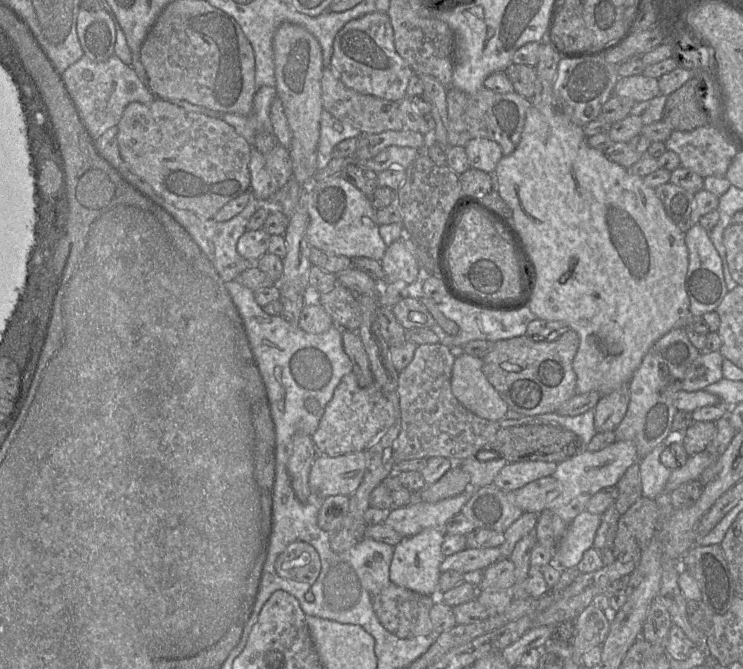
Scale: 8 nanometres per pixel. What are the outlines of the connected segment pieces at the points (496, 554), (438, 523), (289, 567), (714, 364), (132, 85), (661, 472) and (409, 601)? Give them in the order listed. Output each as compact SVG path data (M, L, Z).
M499 547L493 548L466 548L460 552L444 557L440 564L441 573L454 570L461 574L482 569L501 559Z
M468 488L459 495L438 502L415 502L404 507L393 507L383 523L404 537L416 535L428 528L444 530L446 522L461 512L476 491Z
M294 541L277 557L275 570L282 578L313 583L319 576L321 561L311 544Z
M701 351L686 371L681 388L687 392L704 390L723 378L723 356L720 351Z
M115 53L102 62L92 61L83 55L70 65L61 77L93 140L100 137L108 128L119 123L129 103L150 104L157 98L138 77L132 66L125 64Z
M659 443L649 454L639 460L642 496L656 499L665 492L666 483L672 471L660 461L660 454L665 447L664 443Z
M390 582L372 599L373 609L383 627L402 639L434 634L430 610L437 596L397 586Z

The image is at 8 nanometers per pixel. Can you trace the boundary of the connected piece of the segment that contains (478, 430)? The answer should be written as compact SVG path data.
M441 343L418 345L412 361L398 376L397 393L401 409L401 431L394 451L395 465L417 458L445 457L460 462L492 442L500 428L498 421L481 418L467 410L451 390L455 356Z

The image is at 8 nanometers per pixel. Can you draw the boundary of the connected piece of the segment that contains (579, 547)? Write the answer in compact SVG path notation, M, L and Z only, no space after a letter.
M583 511L568 525L553 559L563 568L576 568L585 551L594 546L601 515Z

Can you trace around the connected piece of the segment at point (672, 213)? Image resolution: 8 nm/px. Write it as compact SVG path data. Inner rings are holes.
M670 181L655 188L667 215L676 223L689 217L694 194Z

